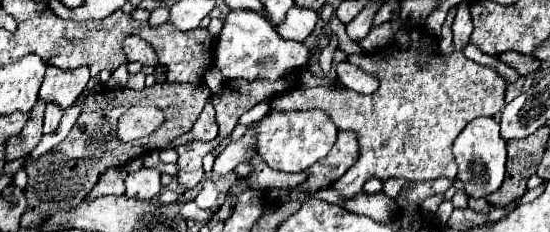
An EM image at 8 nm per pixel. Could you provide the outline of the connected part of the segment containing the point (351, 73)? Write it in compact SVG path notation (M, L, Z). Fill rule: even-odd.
M341 62L337 66L337 78L349 90L355 90L359 94L373 94L379 88L379 80L373 74L367 74L359 66L353 66L349 62Z

